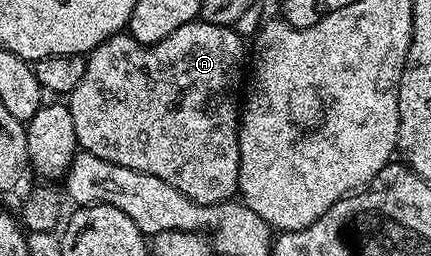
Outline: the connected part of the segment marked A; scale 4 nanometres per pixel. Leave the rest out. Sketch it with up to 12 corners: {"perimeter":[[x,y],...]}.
{"perimeter":[[236,27],[118,34],[67,103],[77,147],[200,204],[238,195]]}

